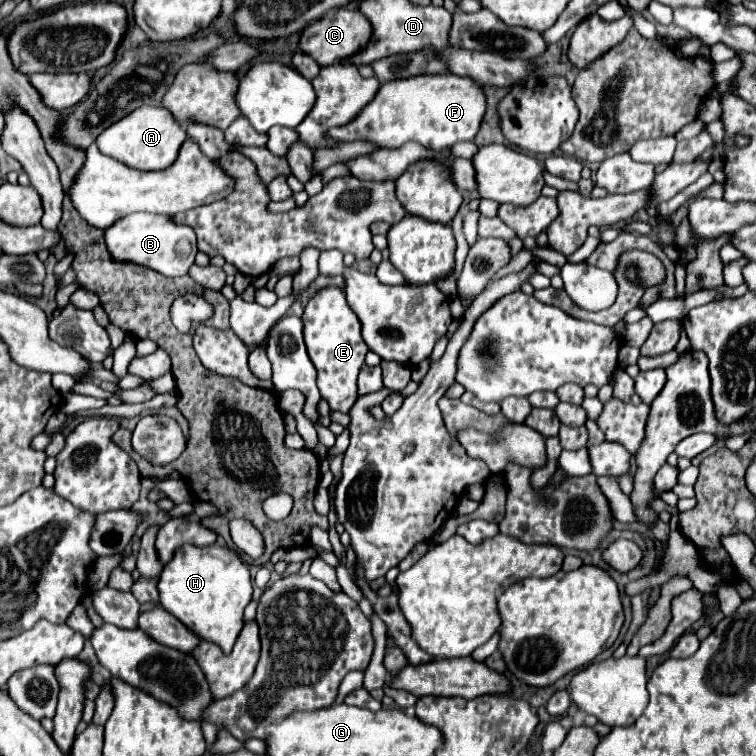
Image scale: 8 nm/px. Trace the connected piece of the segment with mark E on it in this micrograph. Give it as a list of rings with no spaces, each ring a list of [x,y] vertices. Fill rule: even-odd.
[[[330,284],[318,290],[306,304],[304,314],[304,342],[308,348],[308,356],[318,370],[318,390],[322,398],[330,402],[332,410],[350,412],[356,402],[356,378],[360,366],[364,364],[364,356],[368,346],[360,334],[360,320],[354,310],[348,306],[344,290]]]

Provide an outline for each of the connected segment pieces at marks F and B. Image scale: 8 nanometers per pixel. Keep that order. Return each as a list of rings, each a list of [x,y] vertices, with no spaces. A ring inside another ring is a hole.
[[[450,72],[448,74],[424,74],[424,76],[412,76],[412,78],[392,80],[392,82],[382,84],[374,100],[368,102],[352,122],[338,126],[338,128],[330,128],[326,136],[336,142],[364,140],[364,142],[372,142],[376,148],[400,148],[402,144],[412,140],[428,150],[442,152],[442,150],[448,150],[456,142],[472,140],[480,128],[484,110],[486,110],[486,96],[474,80],[468,80],[468,78],[450,74]]]
[[[130,214],[124,220],[118,220],[106,232],[106,244],[114,260],[134,262],[146,268],[152,268],[164,276],[186,276],[188,268],[194,264],[196,234],[190,226],[176,224],[172,216],[160,214]]]

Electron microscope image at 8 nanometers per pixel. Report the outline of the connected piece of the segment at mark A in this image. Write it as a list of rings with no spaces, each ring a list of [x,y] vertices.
[[[144,106],[124,116],[124,120],[118,120],[116,124],[108,126],[98,136],[96,144],[102,154],[128,164],[130,168],[164,170],[176,160],[184,140],[186,140],[186,132],[178,124],[178,120],[172,116],[170,110],[166,110],[164,106]]]

